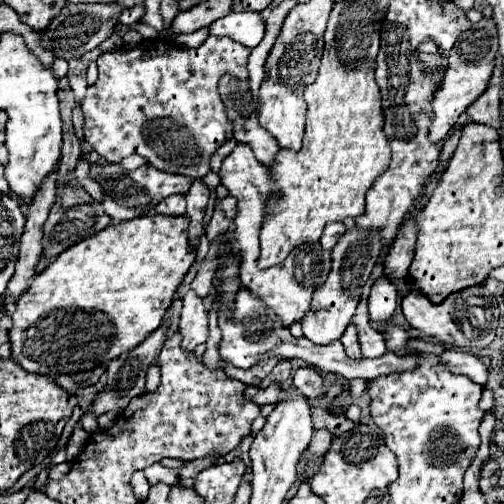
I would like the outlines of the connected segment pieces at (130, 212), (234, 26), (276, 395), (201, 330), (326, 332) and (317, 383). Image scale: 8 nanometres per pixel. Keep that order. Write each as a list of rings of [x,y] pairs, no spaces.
[[[92,163],[90,171],[100,175],[104,181],[110,179],[118,179],[120,177],[120,193],[116,193],[116,197],[112,197],[112,193],[106,193],[104,201],[100,201],[104,213],[108,213],[108,217],[112,221],[130,221],[134,217],[142,217],[142,215],[150,215],[156,207],[156,203],[160,203],[160,199],[172,195],[172,193],[182,193],[188,191],[188,183],[190,179],[186,179],[184,175],[168,175],[152,165],[144,165],[138,167],[134,171],[126,171],[120,163]]]
[[[232,11],[208,25],[210,35],[226,35],[244,47],[256,47],[264,37],[264,19],[254,11]]]
[[[270,385],[266,389],[260,389],[260,387],[248,387],[246,389],[246,395],[258,403],[258,405],[274,405],[278,403],[282,397],[284,397],[284,389],[280,385]]]
[[[188,291],[182,301],[184,305],[180,311],[180,325],[178,325],[178,333],[182,335],[180,347],[184,351],[192,351],[196,345],[206,341],[208,313],[204,301],[194,291]]]
[[[360,227],[348,229],[346,235],[342,235],[340,243],[332,249],[332,271],[324,287],[316,289],[316,295],[312,297],[312,307],[302,319],[304,337],[310,339],[314,345],[330,345],[332,341],[342,337],[356,311],[362,287],[376,265],[378,251],[380,247],[376,247],[376,239],[368,239],[368,231],[360,231]]]
[[[296,371],[294,373],[294,387],[306,397],[320,397],[320,395],[324,395],[322,377],[316,371]]]

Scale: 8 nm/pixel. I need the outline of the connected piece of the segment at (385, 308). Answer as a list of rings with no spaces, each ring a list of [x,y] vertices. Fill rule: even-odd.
[[[386,277],[376,279],[368,297],[370,321],[388,321],[396,311],[396,301],[398,301],[396,285]]]

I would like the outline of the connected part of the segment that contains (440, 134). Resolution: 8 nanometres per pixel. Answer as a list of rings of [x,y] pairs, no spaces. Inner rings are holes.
[[[492,19],[478,21],[472,29],[464,31],[454,47],[448,53],[448,67],[444,69],[444,77],[438,89],[432,95],[432,117],[430,117],[430,133],[428,139],[432,143],[442,141],[450,129],[458,123],[458,117],[466,111],[466,107],[484,91],[488,79],[492,75],[492,59],[496,55],[496,25]]]

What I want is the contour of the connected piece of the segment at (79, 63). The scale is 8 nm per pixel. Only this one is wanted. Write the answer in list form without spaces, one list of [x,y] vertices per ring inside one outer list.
[[[96,47],[96,49],[92,49],[92,51],[88,51],[88,53],[84,53],[80,59],[72,59],[72,61],[68,61],[68,65],[70,65],[70,69],[68,69],[68,81],[70,81],[70,87],[72,87],[72,91],[74,91],[74,99],[76,99],[76,105],[84,99],[84,91],[86,91],[86,67],[90,65],[90,61],[94,61],[94,59],[98,59],[102,55],[102,51],[100,51],[100,47]]]

